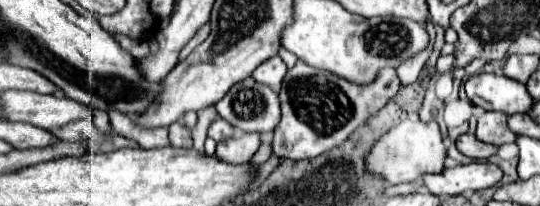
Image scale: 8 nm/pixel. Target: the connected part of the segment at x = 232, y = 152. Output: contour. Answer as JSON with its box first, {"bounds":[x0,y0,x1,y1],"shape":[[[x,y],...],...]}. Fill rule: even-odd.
{"bounds":[216,133,260,163],"shape":[[[242,133],[240,137],[220,141],[216,153],[220,159],[226,159],[228,163],[244,163],[254,157],[258,147],[260,147],[260,133]]]}

